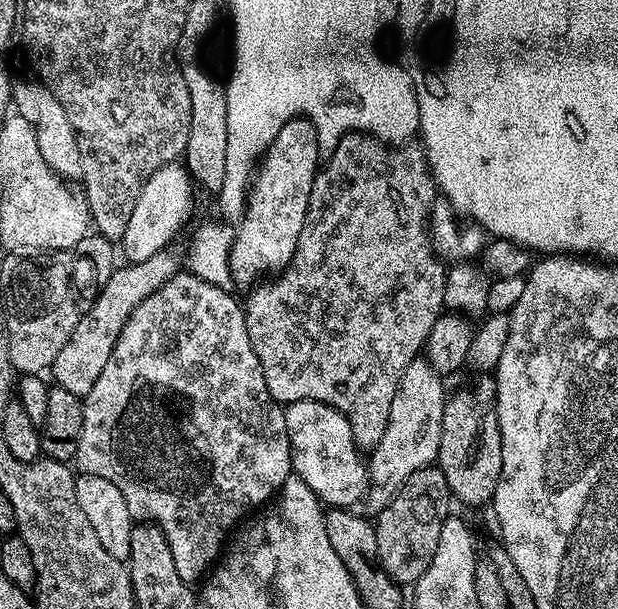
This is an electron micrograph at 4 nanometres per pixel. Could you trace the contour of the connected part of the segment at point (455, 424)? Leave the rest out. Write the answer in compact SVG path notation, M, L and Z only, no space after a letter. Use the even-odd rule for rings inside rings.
M480 372L461 390L451 391L442 416L442 436L436 462L446 476L451 497L470 506L491 503L502 472L502 436L496 415L496 379Z

